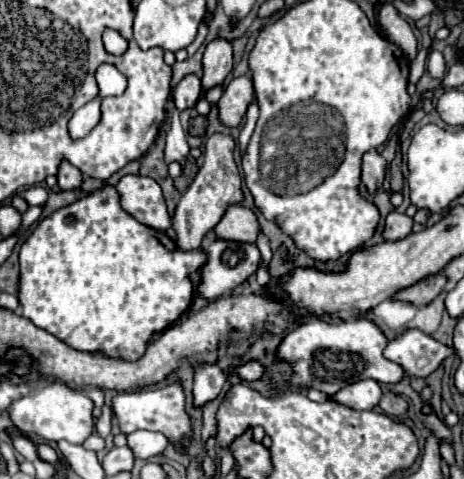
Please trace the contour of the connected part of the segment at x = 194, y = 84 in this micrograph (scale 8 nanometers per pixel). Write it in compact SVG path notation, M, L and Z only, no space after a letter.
M194 75L184 77L184 79L176 85L176 89L174 89L174 93L172 93L176 109L178 109L178 111L186 111L186 109L194 107L196 101L200 99L200 91L202 91L202 85L200 85L200 79L198 79L198 77L194 77Z

